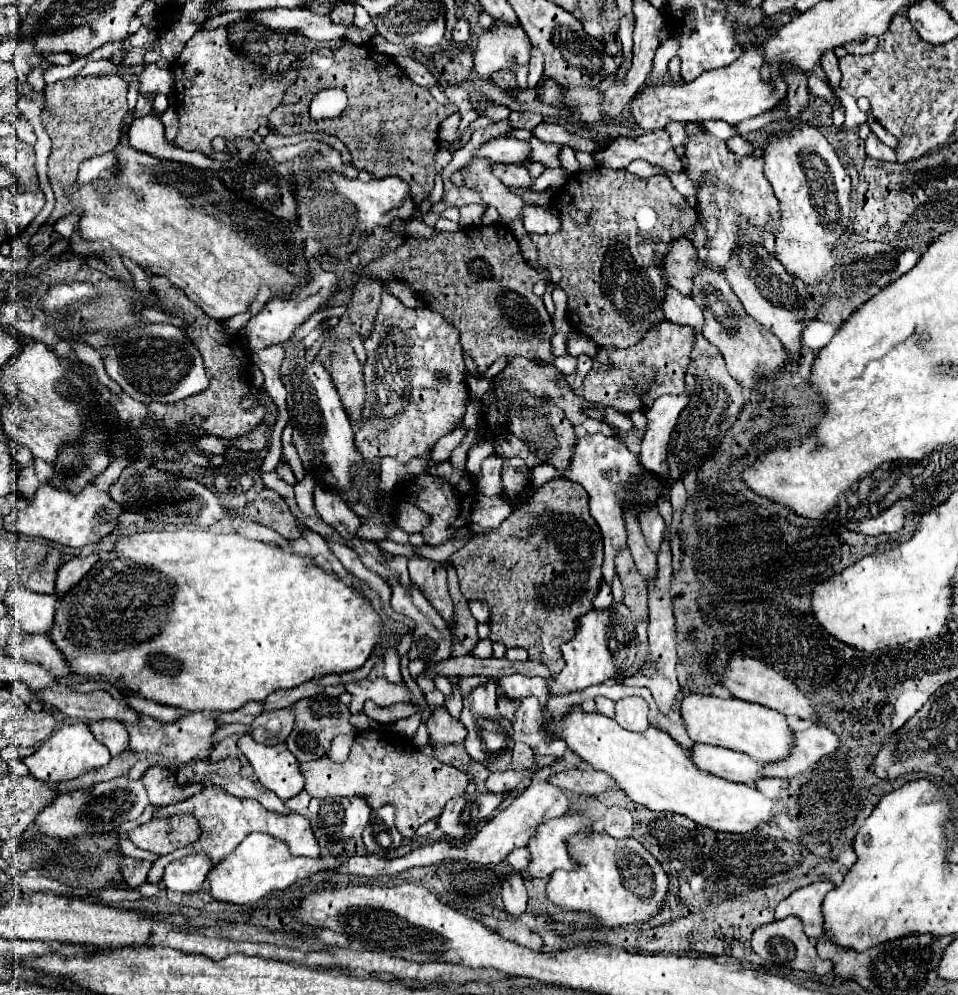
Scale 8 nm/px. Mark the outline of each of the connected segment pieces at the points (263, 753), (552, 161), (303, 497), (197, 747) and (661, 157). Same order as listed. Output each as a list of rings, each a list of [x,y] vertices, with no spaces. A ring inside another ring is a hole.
[[[243,735],[237,741],[241,753],[249,759],[255,769],[257,781],[273,791],[279,799],[291,799],[303,791],[303,777],[299,773],[297,759],[289,753],[285,743],[277,745],[261,745],[253,741],[251,735]]]
[[[531,137],[529,139],[531,143],[531,161],[541,161],[545,163],[547,167],[559,167],[559,159],[557,159],[557,153],[561,149],[561,145],[555,145],[555,143],[545,143],[537,137]]]
[[[305,475],[305,479],[295,485],[297,505],[299,505],[301,513],[305,513],[307,517],[317,517],[315,505],[313,505],[313,489],[315,489],[315,481],[311,475]]]
[[[189,713],[181,717],[175,723],[159,723],[153,721],[151,717],[141,715],[141,723],[137,725],[127,725],[129,731],[129,749],[133,753],[143,753],[143,755],[153,755],[161,757],[169,763],[171,771],[181,769],[181,765],[189,765],[195,759],[207,759],[211,753],[211,735],[217,729],[215,725],[215,715],[213,713]]]
[[[653,131],[637,139],[629,137],[602,137],[605,148],[598,151],[595,161],[605,168],[625,169],[633,159],[645,159],[665,169],[667,173],[681,173],[683,163],[677,159],[667,131]]]

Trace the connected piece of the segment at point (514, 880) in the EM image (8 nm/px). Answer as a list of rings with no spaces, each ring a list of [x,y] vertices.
[[[519,873],[509,875],[507,879],[503,879],[503,903],[505,903],[505,911],[511,917],[521,917],[527,909],[527,891],[525,891],[525,883],[521,879]]]

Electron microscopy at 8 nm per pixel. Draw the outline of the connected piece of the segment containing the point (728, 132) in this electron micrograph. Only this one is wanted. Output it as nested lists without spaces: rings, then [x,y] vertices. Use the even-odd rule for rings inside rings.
[[[706,120],[702,125],[716,137],[727,140],[736,134],[735,127],[721,120]]]

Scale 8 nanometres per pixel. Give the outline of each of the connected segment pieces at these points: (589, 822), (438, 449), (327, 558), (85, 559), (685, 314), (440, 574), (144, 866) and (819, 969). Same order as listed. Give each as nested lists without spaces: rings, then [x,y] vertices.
[[[567,813],[541,825],[537,829],[537,835],[527,845],[531,851],[529,873],[539,879],[551,879],[553,871],[557,869],[577,869],[579,865],[571,859],[567,845],[569,837],[577,833],[593,835],[593,819],[583,813]]]
[[[455,429],[455,431],[449,433],[447,437],[441,437],[441,439],[437,441],[437,445],[433,447],[431,461],[433,461],[433,463],[445,463],[445,461],[449,459],[451,451],[461,445],[463,437],[465,437],[469,431],[471,431],[471,429]]]
[[[305,530],[302,535],[310,544],[311,555],[319,566],[323,564],[323,566],[326,566],[327,569],[341,577],[341,579],[345,579],[348,576],[347,570],[333,555],[327,542],[321,535],[311,530]]]
[[[91,553],[91,555],[83,555],[83,557],[73,557],[67,563],[61,565],[59,573],[57,573],[57,591],[55,595],[61,599],[65,593],[69,593],[69,589],[73,589],[73,585],[77,585],[77,581],[81,581],[85,577],[85,573],[99,561],[99,555]]]
[[[667,289],[667,297],[663,303],[663,313],[667,321],[677,323],[677,325],[689,325],[697,329],[697,333],[703,329],[703,311],[701,307],[691,299],[675,289]]]
[[[413,559],[409,561],[409,575],[415,585],[423,591],[429,603],[441,613],[441,617],[455,625],[453,621],[453,599],[447,589],[447,569],[431,559]]]
[[[123,857],[121,869],[123,869],[123,877],[125,877],[127,885],[137,889],[147,881],[151,863],[149,861],[137,861],[137,859],[131,859],[131,857]]]
[[[785,917],[781,921],[771,921],[771,923],[757,927],[753,931],[751,947],[761,959],[775,963],[775,965],[781,965],[781,967],[791,967],[791,969],[799,969],[805,973],[817,973],[817,975],[827,975],[833,969],[831,961],[825,961],[817,955],[815,945],[803,933],[803,925],[801,925],[799,917]]]

